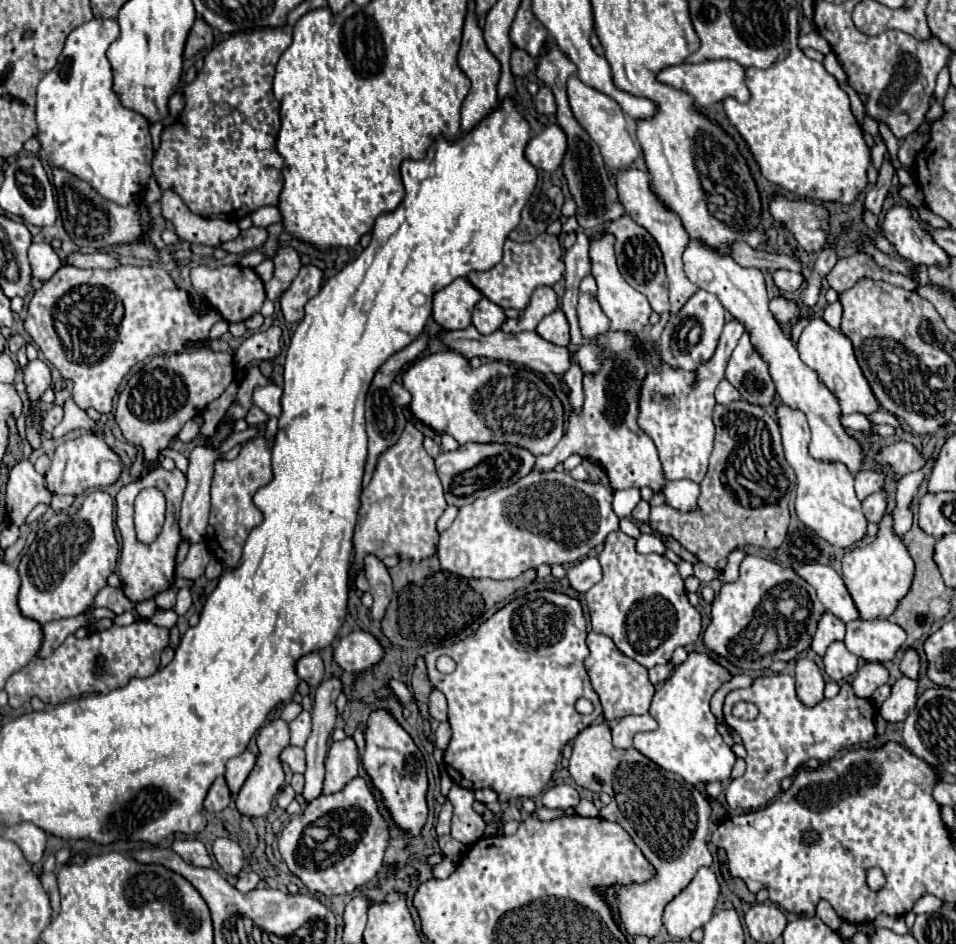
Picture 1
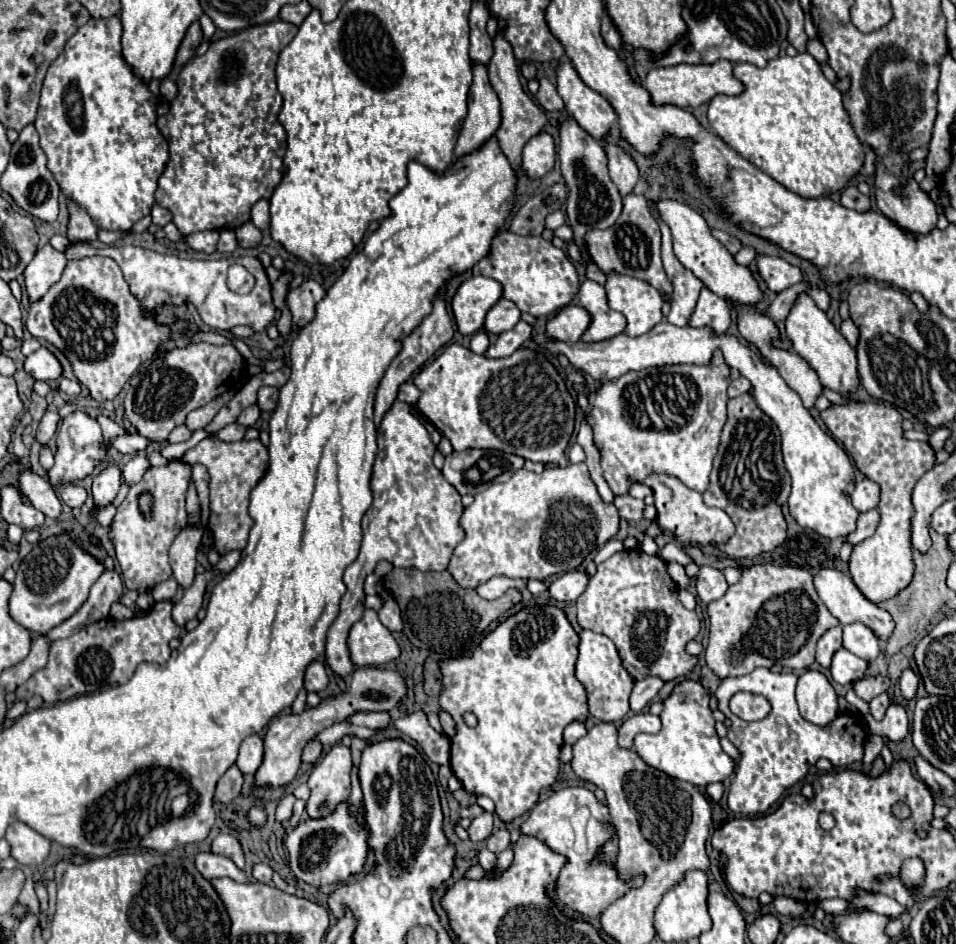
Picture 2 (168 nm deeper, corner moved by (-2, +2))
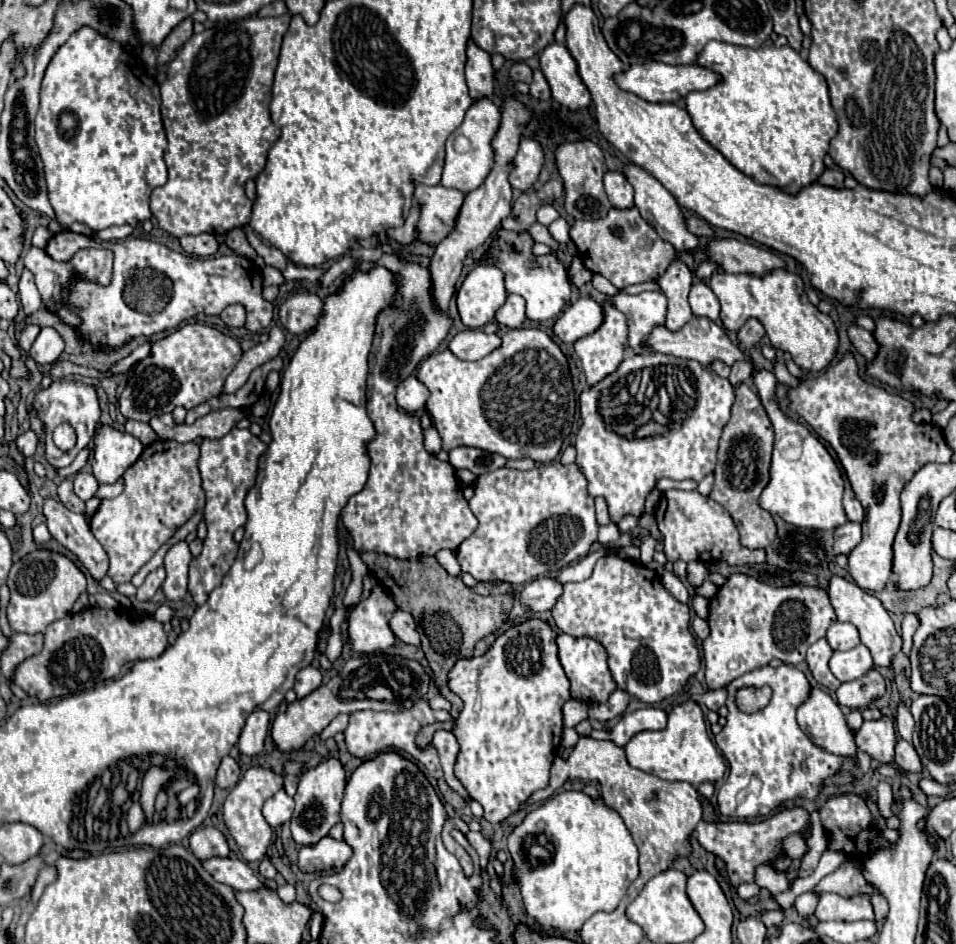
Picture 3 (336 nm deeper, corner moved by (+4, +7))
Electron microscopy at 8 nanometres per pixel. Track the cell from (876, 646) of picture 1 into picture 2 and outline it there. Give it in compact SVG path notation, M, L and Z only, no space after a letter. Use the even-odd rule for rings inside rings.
M852 623L852 625L844 625L842 629L844 629L844 649L866 661L874 661L878 657L880 641L868 627L860 623Z

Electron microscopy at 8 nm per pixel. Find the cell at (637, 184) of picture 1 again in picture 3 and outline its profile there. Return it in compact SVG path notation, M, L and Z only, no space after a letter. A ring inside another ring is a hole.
M682 260L670 262L668 270L658 280L660 288L668 298L668 312L666 312L666 328L678 330L686 322L692 320L692 310L688 304L688 292L692 286L692 272Z

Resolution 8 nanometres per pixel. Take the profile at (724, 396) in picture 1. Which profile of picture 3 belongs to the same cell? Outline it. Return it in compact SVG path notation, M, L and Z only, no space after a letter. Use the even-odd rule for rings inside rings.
M738 362L738 364L732 366L732 374L730 374L728 380L730 380L732 386L738 386L738 384L742 384L742 382L750 376L750 372L752 372L752 366L750 366L750 364Z

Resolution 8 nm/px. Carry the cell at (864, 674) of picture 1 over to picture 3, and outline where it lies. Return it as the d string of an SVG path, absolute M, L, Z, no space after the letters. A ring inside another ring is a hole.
M870 670L868 674L864 674L858 680L852 682L844 682L838 690L836 690L836 698L840 706L846 708L866 708L872 700L880 698L886 690L884 678L880 676L880 672Z

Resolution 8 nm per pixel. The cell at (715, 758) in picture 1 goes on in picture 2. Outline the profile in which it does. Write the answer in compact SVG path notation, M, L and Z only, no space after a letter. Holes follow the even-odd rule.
M682 681L676 685L674 693L664 699L664 711L660 713L660 733L640 733L634 739L634 749L642 761L674 779L692 783L696 787L706 787L708 783L728 779L734 773L734 761L720 747L708 699L708 691L696 681Z

